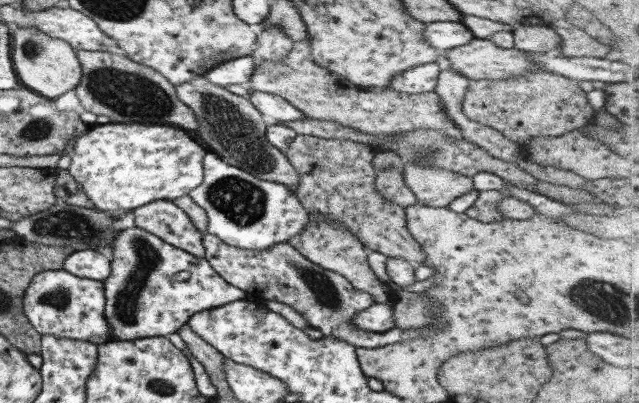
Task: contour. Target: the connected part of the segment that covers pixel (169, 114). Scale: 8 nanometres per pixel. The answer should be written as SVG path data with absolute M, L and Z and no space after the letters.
M82 51L76 53L81 79L73 89L81 107L89 113L105 115L111 123L140 123L197 129L197 119L189 106L178 101L171 83L157 71L131 62L120 52Z

